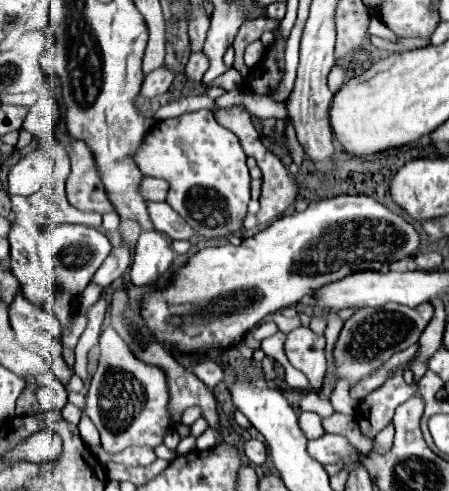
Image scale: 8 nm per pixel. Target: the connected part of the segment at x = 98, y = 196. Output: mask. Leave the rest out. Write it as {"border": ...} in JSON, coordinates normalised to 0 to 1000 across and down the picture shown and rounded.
{"border":[[[160,281],[156,330],[160,346],[147,367],[151,411],[187,432],[218,432],[218,436],[249,432],[249,415],[241,411],[223,358],[214,354],[205,310],[187,297],[187,289],[165,289]]]}

